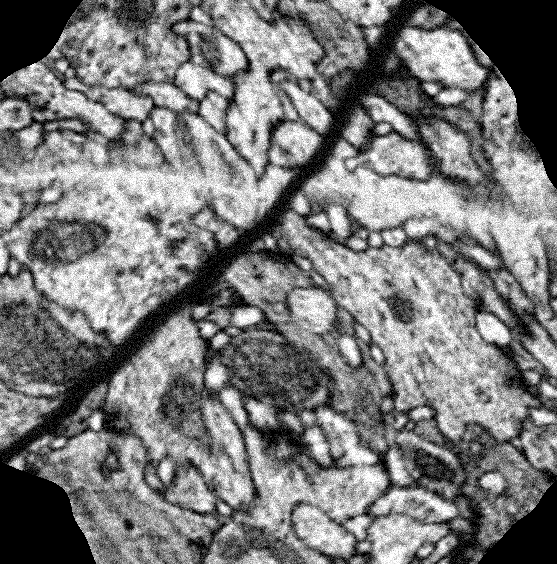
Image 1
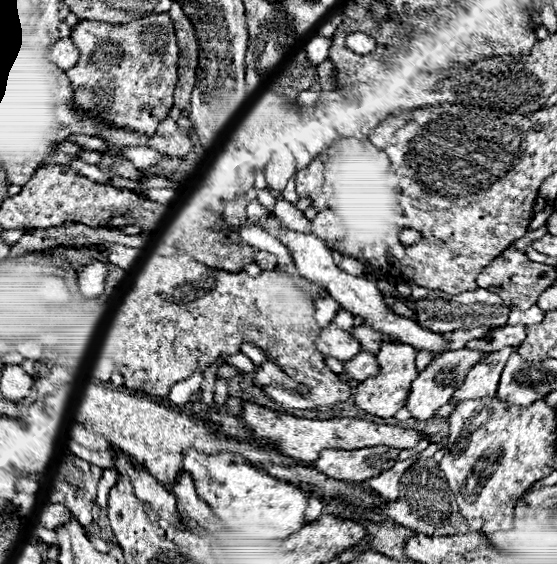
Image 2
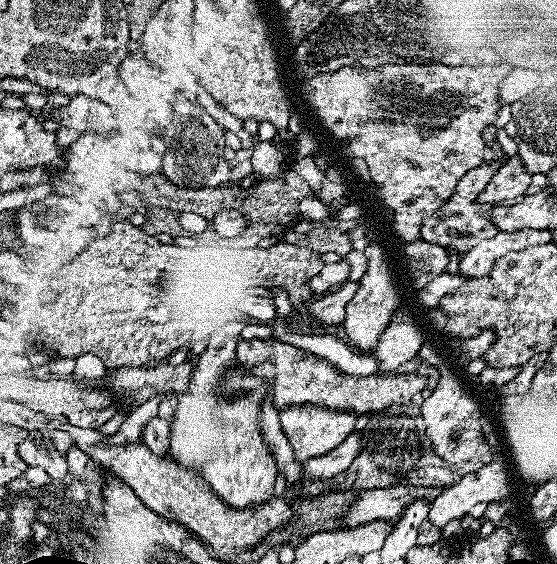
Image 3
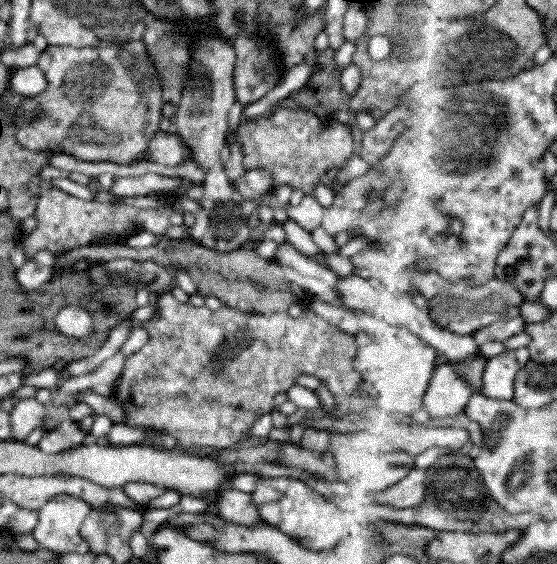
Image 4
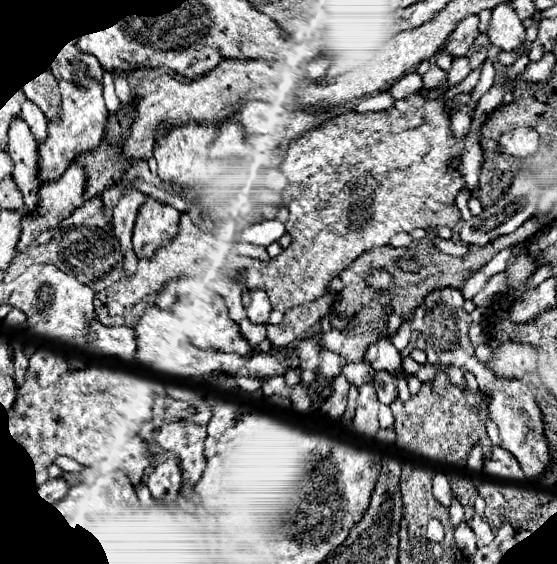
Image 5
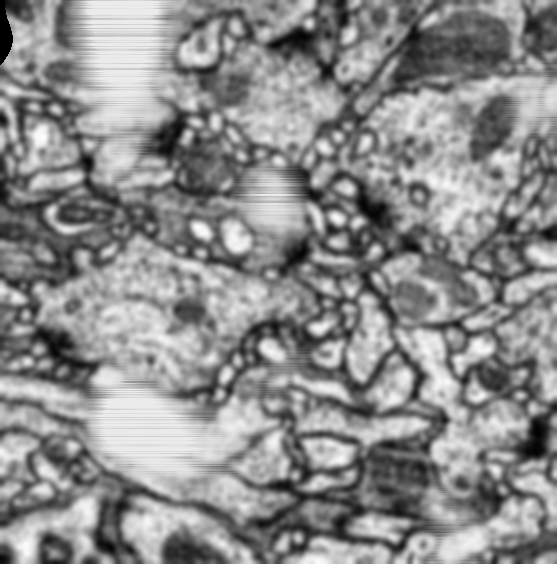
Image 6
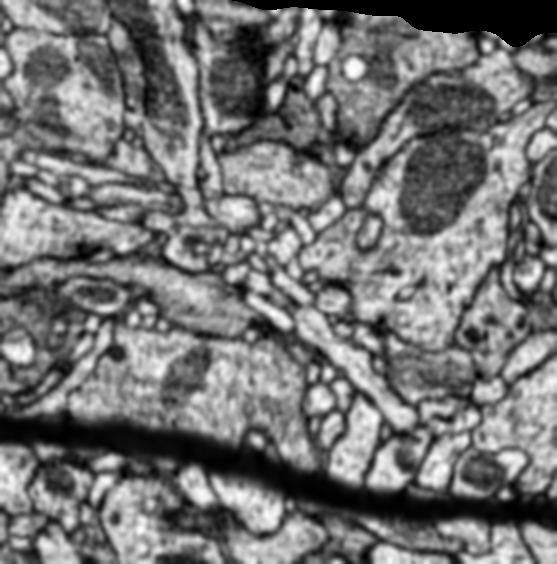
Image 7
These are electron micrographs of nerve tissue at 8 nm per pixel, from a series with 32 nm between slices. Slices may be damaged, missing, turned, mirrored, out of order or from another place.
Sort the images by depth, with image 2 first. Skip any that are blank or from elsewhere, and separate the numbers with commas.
2, 7, 4, 5, 3, 6, 1

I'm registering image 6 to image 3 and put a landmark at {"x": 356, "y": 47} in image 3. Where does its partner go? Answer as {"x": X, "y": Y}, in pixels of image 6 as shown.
{"x": 432, "y": 65}

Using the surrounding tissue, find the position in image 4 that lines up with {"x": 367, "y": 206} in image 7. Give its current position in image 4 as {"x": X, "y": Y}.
{"x": 390, "y": 168}

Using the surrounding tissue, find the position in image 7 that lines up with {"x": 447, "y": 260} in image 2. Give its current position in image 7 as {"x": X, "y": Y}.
{"x": 432, "y": 311}

